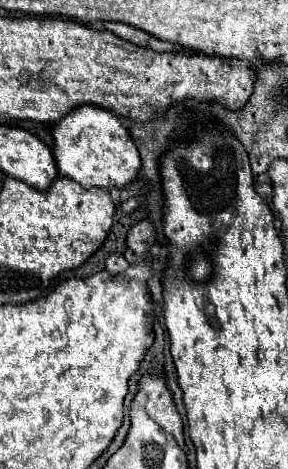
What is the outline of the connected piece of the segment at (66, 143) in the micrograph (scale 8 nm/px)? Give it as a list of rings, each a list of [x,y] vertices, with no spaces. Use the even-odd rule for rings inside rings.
[[[78,105],[68,115],[52,125],[54,159],[58,173],[80,183],[82,187],[124,187],[136,179],[140,169],[140,155],[130,139],[128,129],[116,115],[96,105]]]

